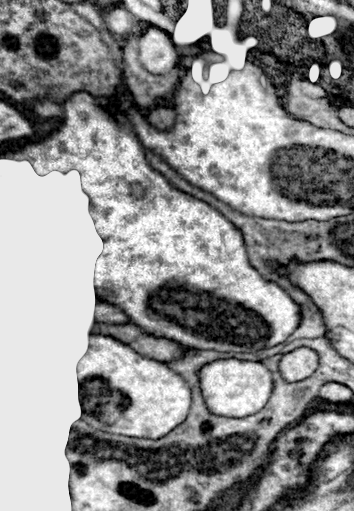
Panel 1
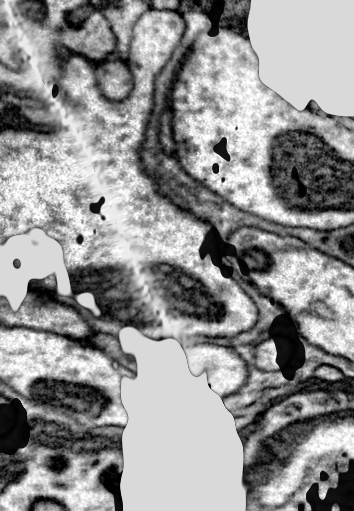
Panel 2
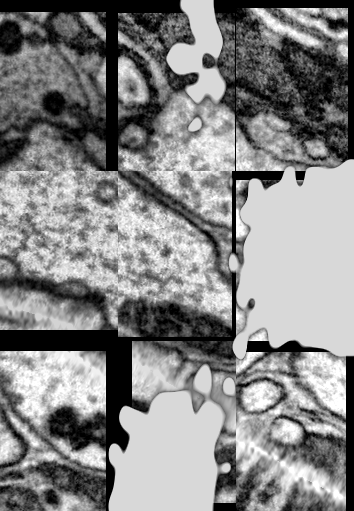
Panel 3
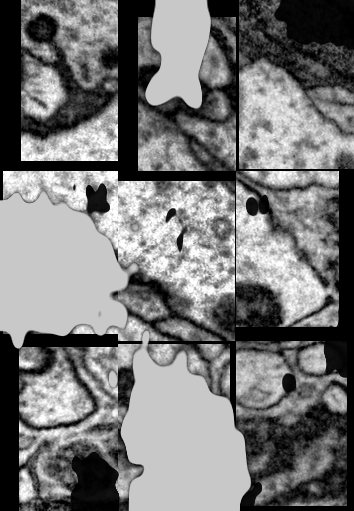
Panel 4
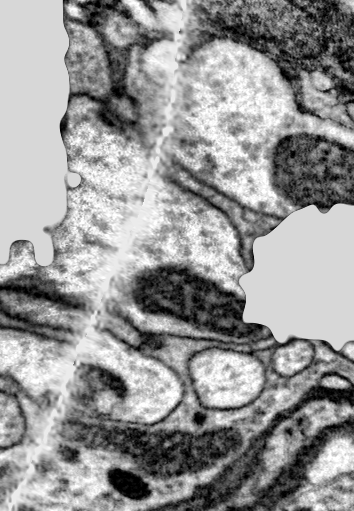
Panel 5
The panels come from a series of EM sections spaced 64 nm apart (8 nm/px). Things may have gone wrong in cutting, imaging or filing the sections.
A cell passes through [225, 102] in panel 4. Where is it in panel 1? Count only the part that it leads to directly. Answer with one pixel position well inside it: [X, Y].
[161, 118]

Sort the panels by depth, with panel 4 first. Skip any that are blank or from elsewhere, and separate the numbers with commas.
4, 3, 1, 5, 2

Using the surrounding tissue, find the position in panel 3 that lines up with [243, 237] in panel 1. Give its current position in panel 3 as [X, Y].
[208, 248]

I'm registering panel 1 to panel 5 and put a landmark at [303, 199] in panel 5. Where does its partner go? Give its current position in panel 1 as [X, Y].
[300, 203]

